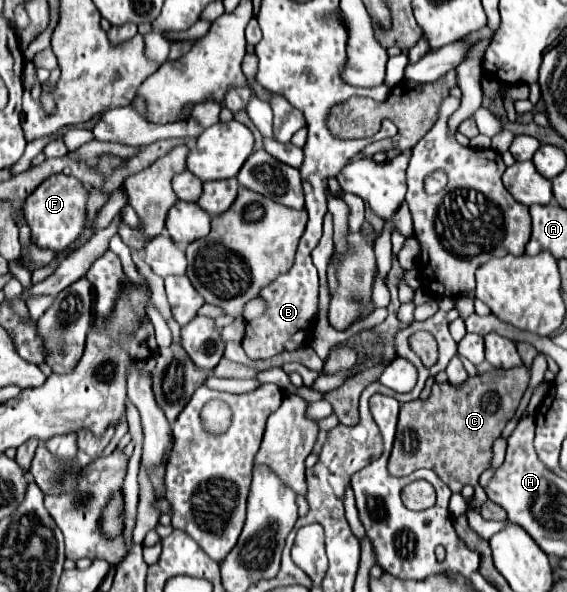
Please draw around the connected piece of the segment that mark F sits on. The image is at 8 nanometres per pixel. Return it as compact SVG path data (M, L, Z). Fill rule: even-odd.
M67 174L49 176L29 198L23 202L23 214L31 228L31 242L39 248L51 248L55 252L67 248L85 226L85 210L87 210L87 190L81 180Z

